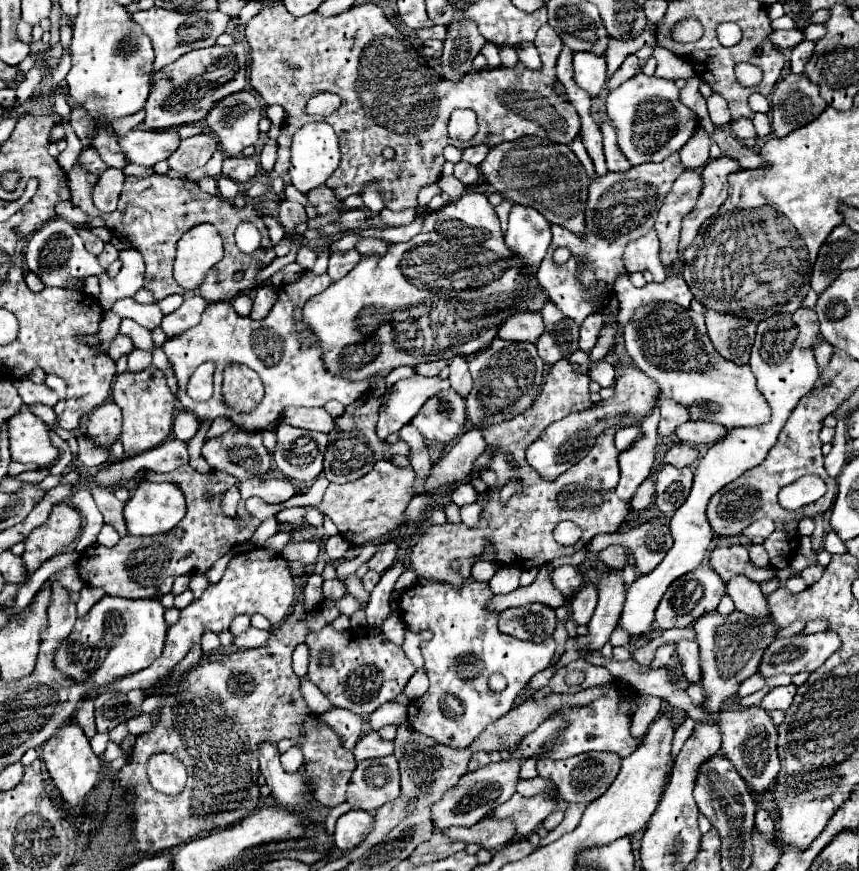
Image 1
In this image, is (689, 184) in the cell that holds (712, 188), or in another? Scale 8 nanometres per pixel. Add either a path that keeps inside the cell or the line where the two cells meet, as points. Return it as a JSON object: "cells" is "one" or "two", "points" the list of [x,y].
{"cells":"two","points":[[680,258],[678,254],[680,251],[679,241],[682,222],[693,210],[701,194],[702,179],[700,170]]}

